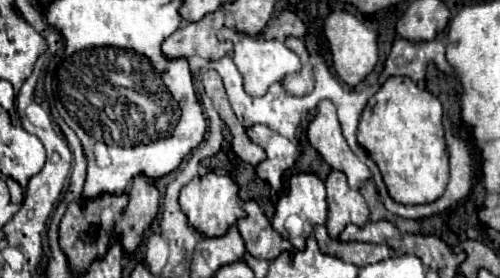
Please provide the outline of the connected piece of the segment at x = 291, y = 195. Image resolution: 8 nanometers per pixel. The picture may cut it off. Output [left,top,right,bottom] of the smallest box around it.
[272,174,326,250]

